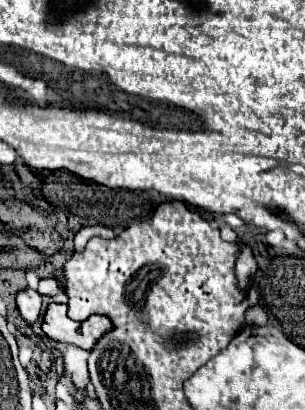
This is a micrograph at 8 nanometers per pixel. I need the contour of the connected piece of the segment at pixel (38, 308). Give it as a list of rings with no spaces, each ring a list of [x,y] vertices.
[[[24,289],[16,297],[16,305],[20,309],[20,315],[28,325],[36,323],[40,313],[42,313],[42,295],[34,289]]]

